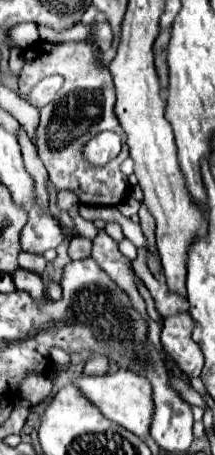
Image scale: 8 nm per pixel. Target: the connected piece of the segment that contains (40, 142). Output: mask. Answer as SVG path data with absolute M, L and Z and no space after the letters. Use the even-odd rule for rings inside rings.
M91 24L91 34L87 36L87 40L83 42L63 42L63 44L49 44L49 42L37 42L39 46L33 46L29 50L25 50L25 66L19 74L19 94L25 98L29 94L29 90L45 76L51 76L51 74L61 74L65 78L65 84L63 88L59 90L59 94L55 96L55 100L51 104L47 104L43 110L41 110L41 124L37 128L37 148L39 148L39 158L41 162L45 164L49 176L51 176L51 182L55 184L57 190L73 190L79 198L81 198L81 204L93 204L93 206L117 206L121 202L123 196L127 196L127 178L123 180L121 184L121 162L129 156L129 148L125 146L125 132L121 130L115 114L113 114L113 106L115 106L115 90L113 90L113 78L107 70L105 64L101 64L99 60L99 48L95 46L93 42L93 24ZM103 130L113 130L121 136L123 140L123 150L119 154L119 160L117 162L111 162L103 168L95 168L91 164L87 164L83 160L83 146L87 144L87 140L91 140L95 134L103 132Z

